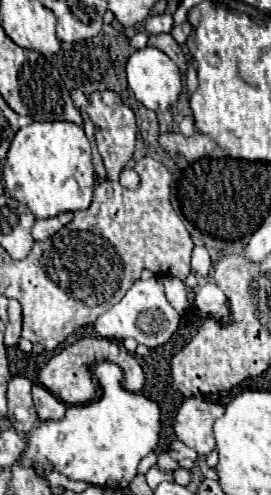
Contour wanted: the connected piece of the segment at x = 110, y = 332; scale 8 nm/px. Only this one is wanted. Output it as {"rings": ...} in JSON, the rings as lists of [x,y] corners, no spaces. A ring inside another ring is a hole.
{"rings":[[[152,278],[152,280],[134,282],[134,286],[124,294],[124,298],[96,320],[94,328],[102,338],[108,338],[108,340],[134,338],[138,344],[144,344],[148,348],[156,348],[156,346],[170,340],[170,336],[178,328],[178,322],[180,322],[180,316],[168,304],[168,300],[164,296],[162,280]]]}

